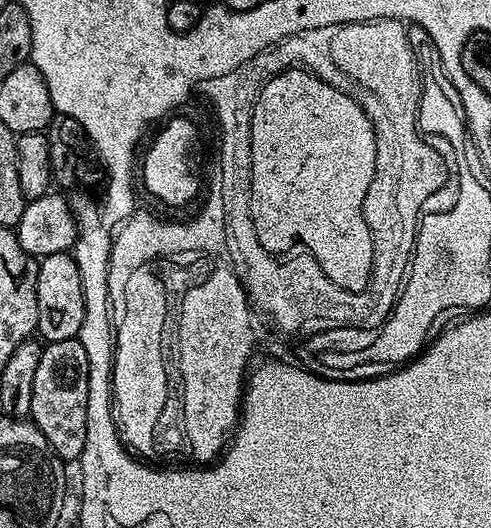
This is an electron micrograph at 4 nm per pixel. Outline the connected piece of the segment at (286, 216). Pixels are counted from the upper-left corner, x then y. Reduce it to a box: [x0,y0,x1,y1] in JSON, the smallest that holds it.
[251,68,379,278]

